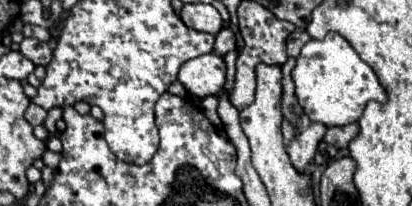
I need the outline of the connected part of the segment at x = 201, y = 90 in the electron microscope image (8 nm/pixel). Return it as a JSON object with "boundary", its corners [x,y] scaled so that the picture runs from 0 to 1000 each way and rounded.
{"boundary":[[[522,252],[478,272],[439,320],[434,398],[468,466],[517,466],[546,417],[546,301]]]}

